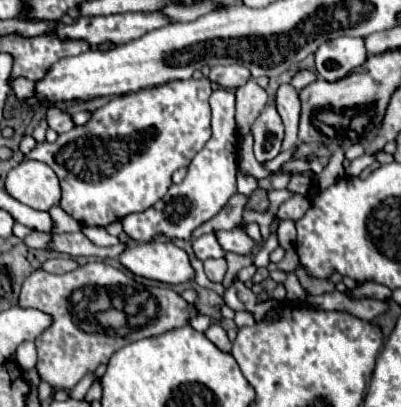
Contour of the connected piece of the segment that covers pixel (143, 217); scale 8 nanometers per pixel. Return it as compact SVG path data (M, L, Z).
M217 89L211 95L211 111L213 111L213 135L205 143L205 147L195 155L189 165L187 177L179 185L171 185L167 195L157 201L151 209L143 213L133 213L125 217L123 229L137 243L149 243L157 235L167 239L183 239L191 241L193 231L215 217L227 199L237 193L235 173L237 173L237 127L235 127L235 91Z

